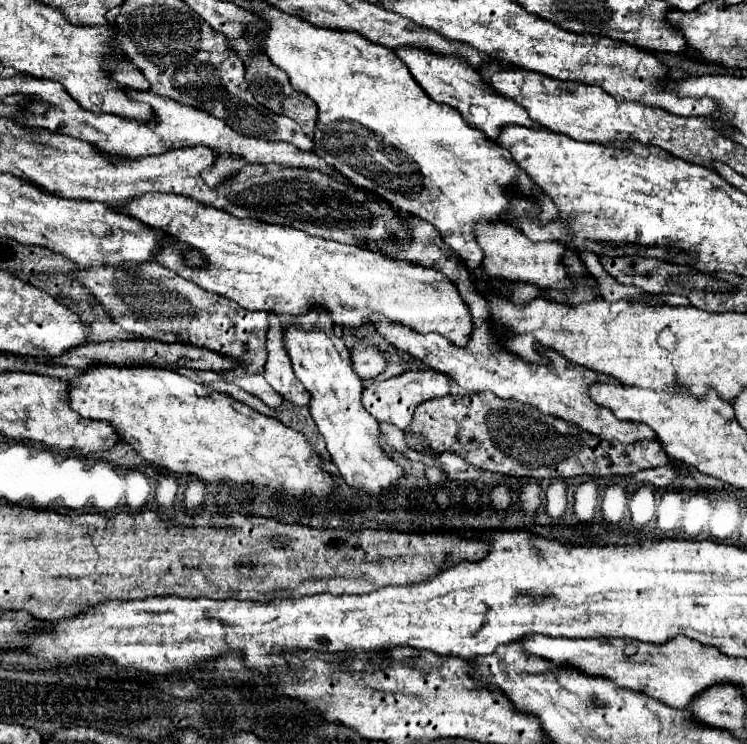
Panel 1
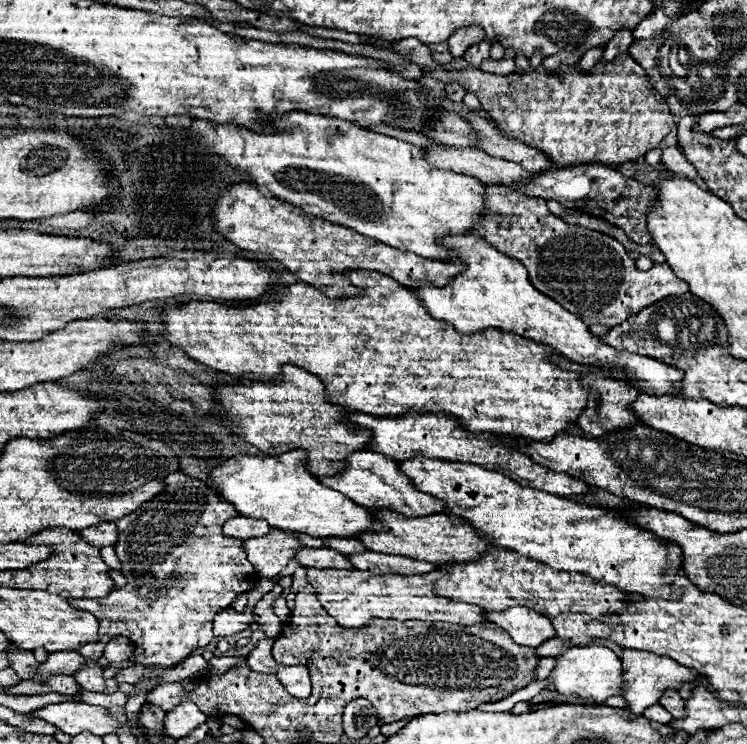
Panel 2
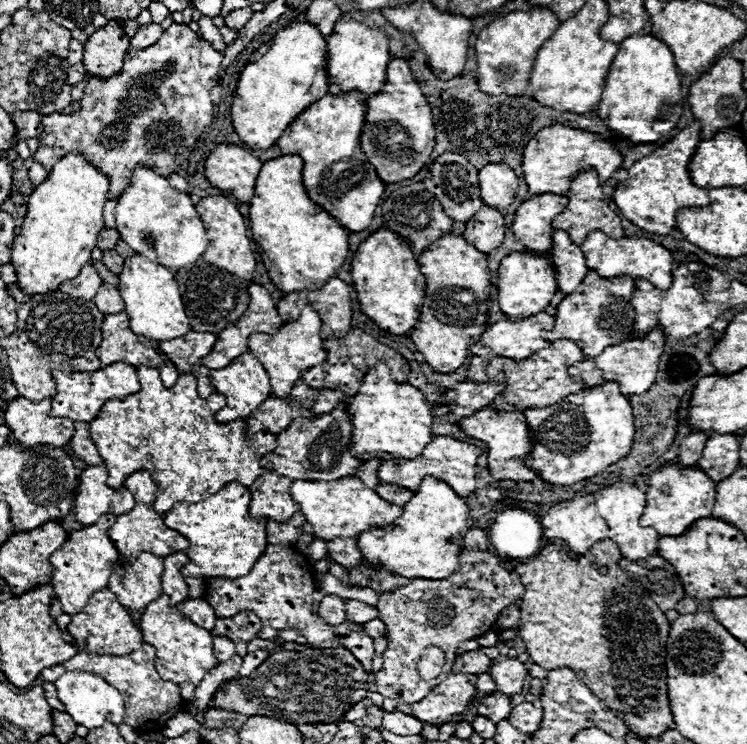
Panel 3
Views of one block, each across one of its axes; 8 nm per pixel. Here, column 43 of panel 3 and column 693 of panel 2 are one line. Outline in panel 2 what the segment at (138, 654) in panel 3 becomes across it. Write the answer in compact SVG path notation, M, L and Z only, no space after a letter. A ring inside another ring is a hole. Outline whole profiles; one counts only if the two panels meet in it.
M624 650L622 652L622 678L624 678L624 684L620 688L620 696L626 700L626 710L634 716L642 716L642 712L656 704L660 694L666 690L666 688L680 688L684 682L692 682L696 678L700 678L698 672L682 666L682 664L676 664L674 660L666 658L666 656L656 656L656 654L650 654L650 652L642 652L642 650Z

